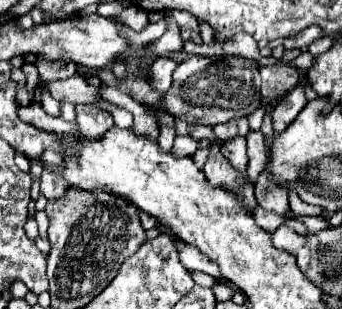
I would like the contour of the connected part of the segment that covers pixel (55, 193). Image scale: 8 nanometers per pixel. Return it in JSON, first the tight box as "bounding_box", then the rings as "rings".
{"bounding_box":[40,171,68,201],"rings":[[[44,171],[42,173],[42,183],[40,183],[40,191],[42,195],[50,201],[50,199],[62,199],[62,195],[68,191],[68,183],[58,179],[54,173]]]}

